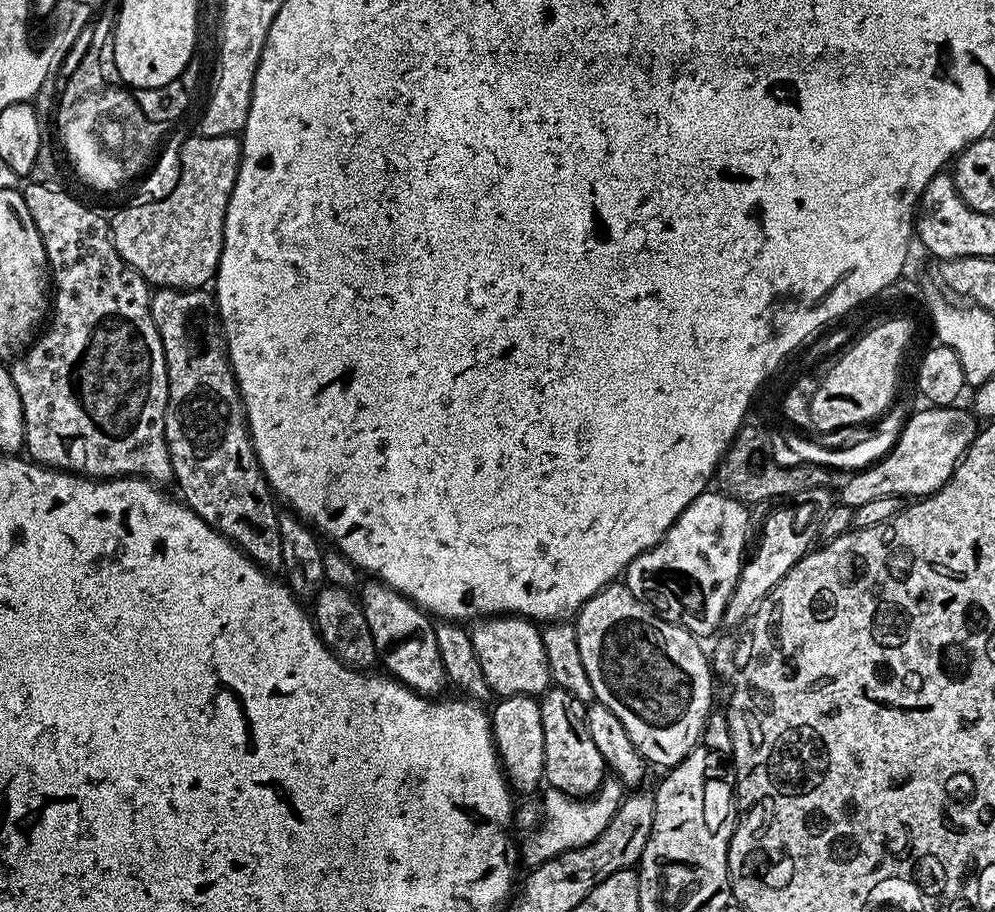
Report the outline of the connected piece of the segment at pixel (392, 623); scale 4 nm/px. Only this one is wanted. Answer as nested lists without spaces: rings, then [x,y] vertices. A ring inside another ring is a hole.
[[[375,578],[365,579],[358,591],[359,604],[366,614],[366,626],[370,626],[370,634],[374,634],[376,655],[379,663],[384,663],[383,671],[396,677],[411,692],[429,698],[439,697],[443,693],[440,691],[448,684],[448,675],[442,666],[442,654],[438,654],[436,624],[429,613],[389,584]]]

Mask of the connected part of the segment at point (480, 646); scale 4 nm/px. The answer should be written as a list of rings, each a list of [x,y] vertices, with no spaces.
[[[507,614],[495,618],[481,618],[471,625],[470,635],[474,642],[474,654],[478,654],[478,662],[482,665],[482,672],[486,674],[486,682],[497,697],[539,698],[548,691],[553,683],[552,674],[547,664],[541,629],[533,621]]]

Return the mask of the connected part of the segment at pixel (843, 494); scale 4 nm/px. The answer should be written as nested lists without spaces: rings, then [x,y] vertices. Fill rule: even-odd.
[[[924,406],[921,412],[909,415],[896,439],[896,445],[875,464],[849,475],[852,477],[841,486],[840,496],[838,492],[839,503],[857,508],[866,502],[874,502],[874,498],[923,498],[937,492],[952,477],[978,431],[977,417],[969,409],[968,413],[960,407]]]

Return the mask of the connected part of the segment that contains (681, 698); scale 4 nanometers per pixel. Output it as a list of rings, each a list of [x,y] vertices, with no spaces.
[[[623,582],[607,584],[598,594],[591,596],[580,607],[579,612],[576,613],[574,625],[577,632],[578,648],[581,650],[582,663],[586,668],[586,675],[593,687],[595,699],[605,704],[618,716],[619,721],[622,722],[622,726],[625,727],[626,734],[629,735],[630,742],[634,744],[649,765],[661,764],[661,769],[664,770],[675,768],[678,762],[685,760],[695,750],[696,745],[701,743],[708,717],[714,708],[714,705],[712,705],[714,669],[706,652],[704,656],[703,650],[700,649],[701,641],[693,636],[691,632],[687,632],[682,626],[671,624],[670,622],[666,622],[661,616],[657,616],[651,607],[645,606],[638,598],[634,598],[634,594],[630,594],[627,584]]]

